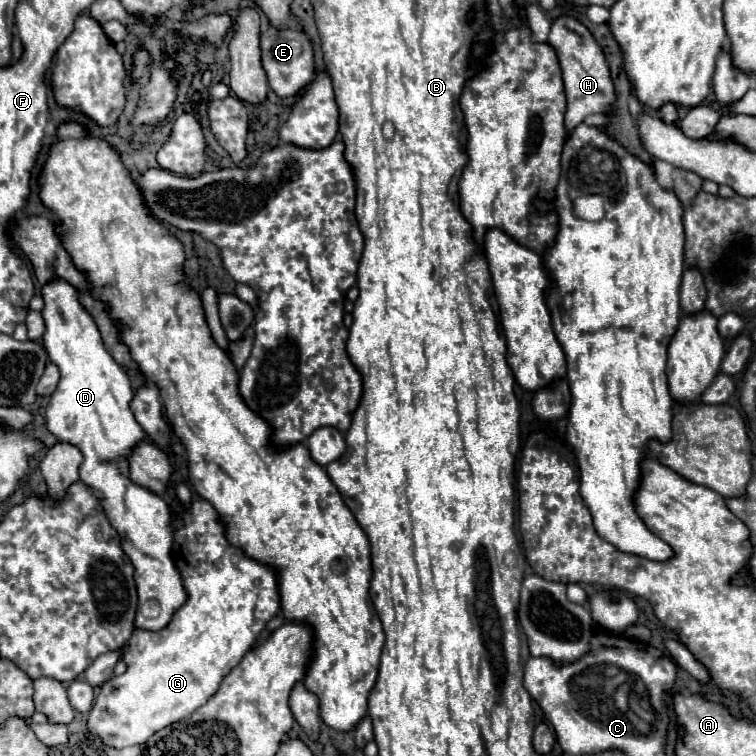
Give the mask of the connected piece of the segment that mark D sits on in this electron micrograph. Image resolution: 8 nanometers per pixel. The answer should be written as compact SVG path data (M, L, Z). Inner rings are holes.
M52 280L42 288L44 294L44 322L46 332L42 336L44 348L48 352L48 358L58 366L60 370L60 382L54 394L50 396L50 402L46 406L46 428L56 436L60 442L74 444L84 460L80 464L80 482L84 482L88 488L98 492L102 510L110 524L120 534L120 544L124 554L134 566L134 582L138 590L138 610L136 610L136 628L140 630L162 630L172 614L186 602L186 588L182 584L182 576L172 560L172 544L174 544L174 530L172 530L172 510L170 506L150 490L134 484L128 476L128 458L138 442L144 440L144 430L134 420L134 414L130 410L130 402L134 398L134 390L130 386L128 374L114 362L114 358L104 348L102 336L90 318L90 314L82 308L78 302L78 292L66 282L66 280Z

